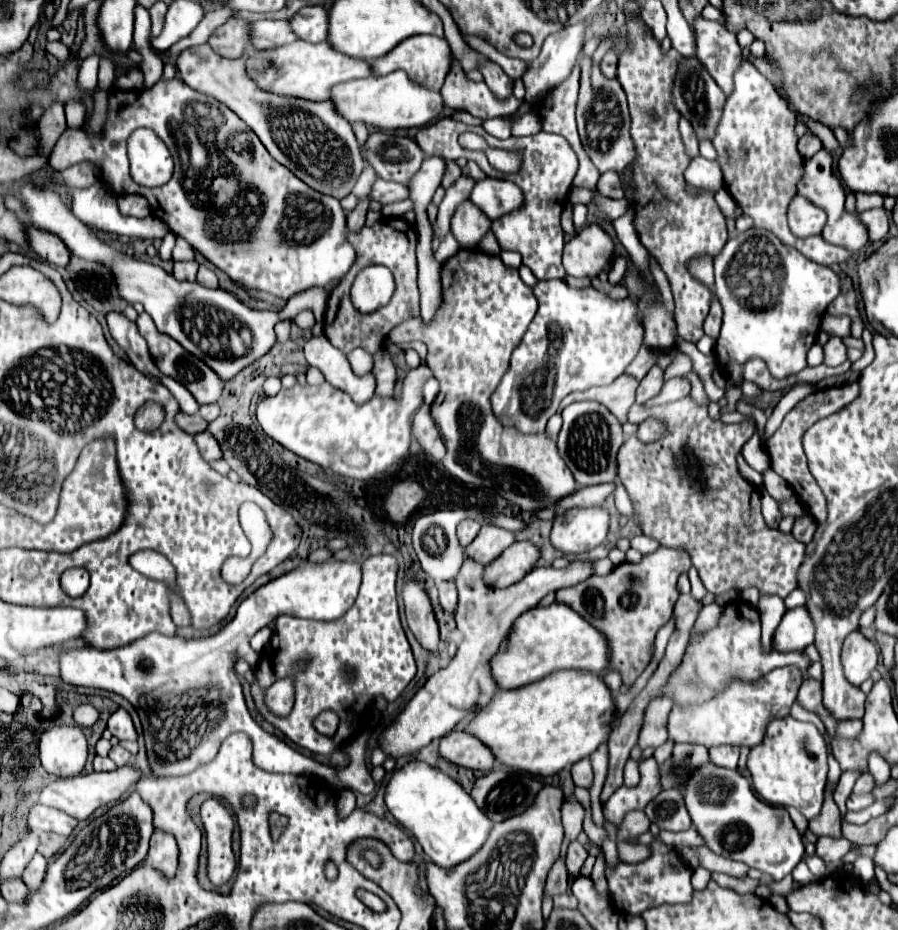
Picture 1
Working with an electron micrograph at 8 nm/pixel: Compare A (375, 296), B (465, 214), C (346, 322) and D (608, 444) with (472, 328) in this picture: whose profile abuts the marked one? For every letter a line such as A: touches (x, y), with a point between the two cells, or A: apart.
A: apart
B: touches (469, 248)
C: touches (399, 324)
D: touches (565, 463)

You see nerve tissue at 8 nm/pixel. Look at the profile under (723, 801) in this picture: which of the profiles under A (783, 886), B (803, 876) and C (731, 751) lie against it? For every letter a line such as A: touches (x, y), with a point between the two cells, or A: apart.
A: touches (779, 880)
B: touches (797, 865)
C: touches (722, 766)

